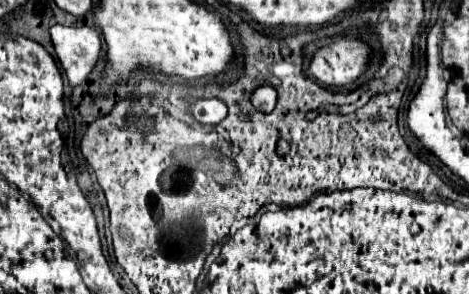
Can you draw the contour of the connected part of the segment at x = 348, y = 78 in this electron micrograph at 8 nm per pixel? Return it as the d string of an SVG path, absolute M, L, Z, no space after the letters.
M341 39L341 41L331 43L331 45L327 45L315 53L315 57L309 65L309 73L327 87L353 83L367 69L369 51L371 51L371 47L367 43L361 43L359 39Z

